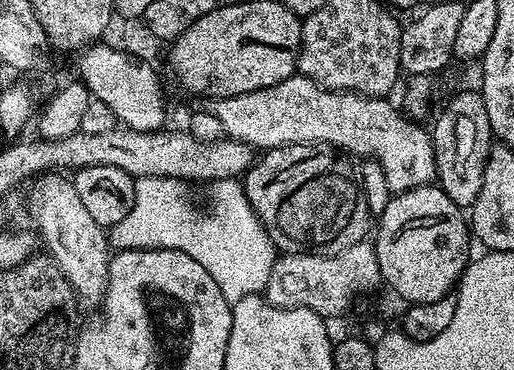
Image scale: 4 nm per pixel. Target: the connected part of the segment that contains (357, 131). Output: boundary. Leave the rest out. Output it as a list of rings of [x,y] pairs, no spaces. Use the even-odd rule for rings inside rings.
[[[295,75],[276,83],[272,87],[264,87],[260,91],[252,91],[235,97],[220,97],[213,102],[212,112],[224,127],[226,137],[235,141],[243,141],[255,151],[278,149],[281,145],[300,145],[317,143],[329,145],[346,155],[358,159],[374,160],[384,171],[384,179],[388,179],[391,194],[406,193],[410,189],[419,189],[431,184],[437,178],[436,153],[434,138],[429,132],[421,129],[417,120],[411,119],[405,112],[393,109],[389,100],[381,97],[367,97],[360,93],[344,93],[333,89],[323,89],[315,81],[301,75]]]

